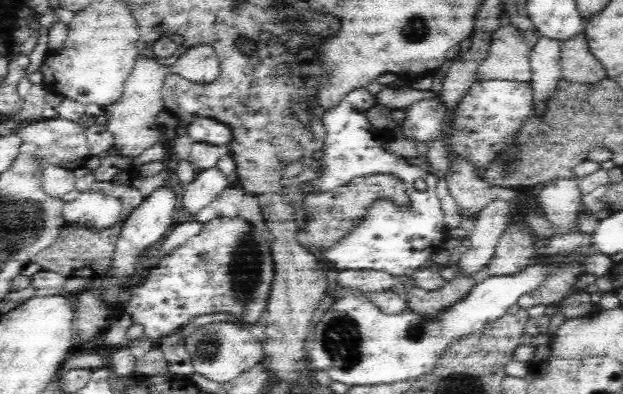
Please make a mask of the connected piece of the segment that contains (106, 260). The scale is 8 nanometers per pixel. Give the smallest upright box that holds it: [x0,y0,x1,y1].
[33,181,143,285]

